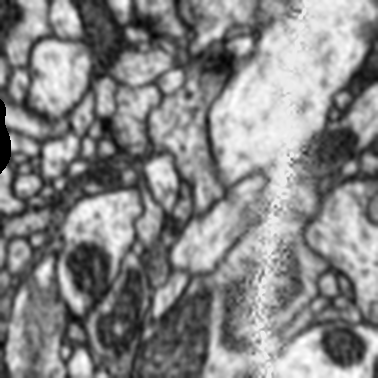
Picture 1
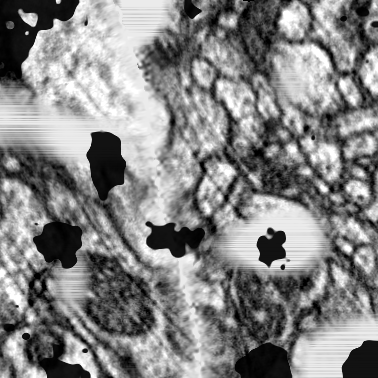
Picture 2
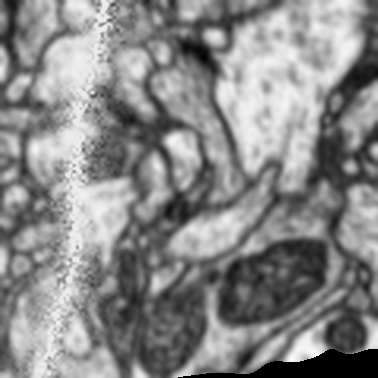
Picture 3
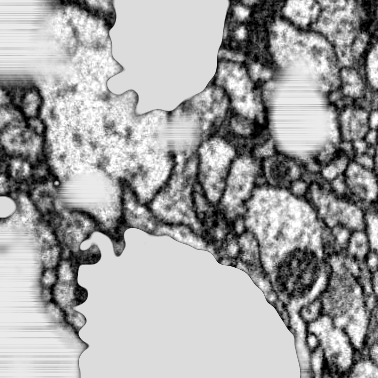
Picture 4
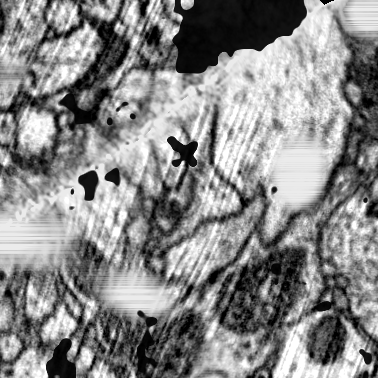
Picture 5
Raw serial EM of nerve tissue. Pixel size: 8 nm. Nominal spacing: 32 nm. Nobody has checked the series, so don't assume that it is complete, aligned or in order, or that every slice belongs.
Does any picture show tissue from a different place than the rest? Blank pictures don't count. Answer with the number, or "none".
none

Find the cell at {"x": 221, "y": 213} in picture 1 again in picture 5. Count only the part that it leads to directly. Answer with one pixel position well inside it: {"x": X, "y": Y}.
{"x": 199, "y": 259}

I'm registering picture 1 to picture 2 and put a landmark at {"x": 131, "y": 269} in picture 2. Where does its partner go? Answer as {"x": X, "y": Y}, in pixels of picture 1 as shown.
{"x": 234, "y": 271}

